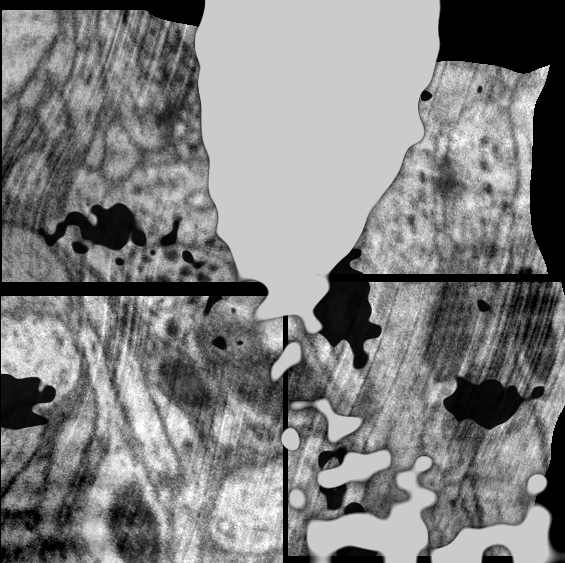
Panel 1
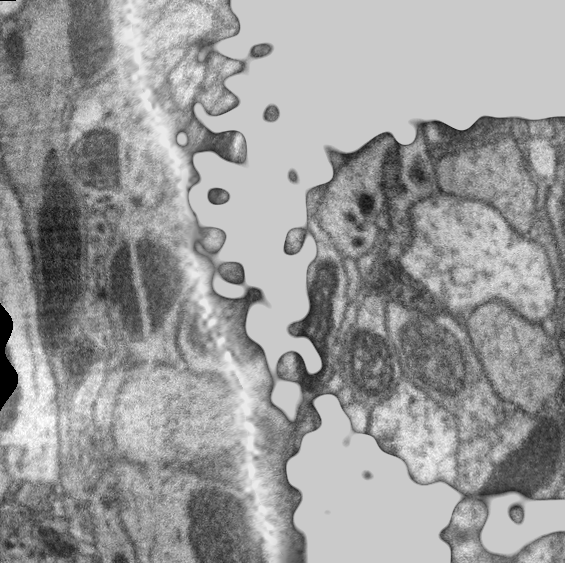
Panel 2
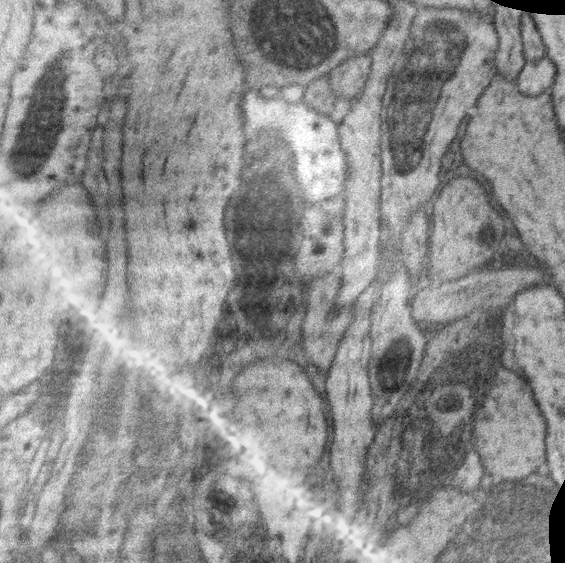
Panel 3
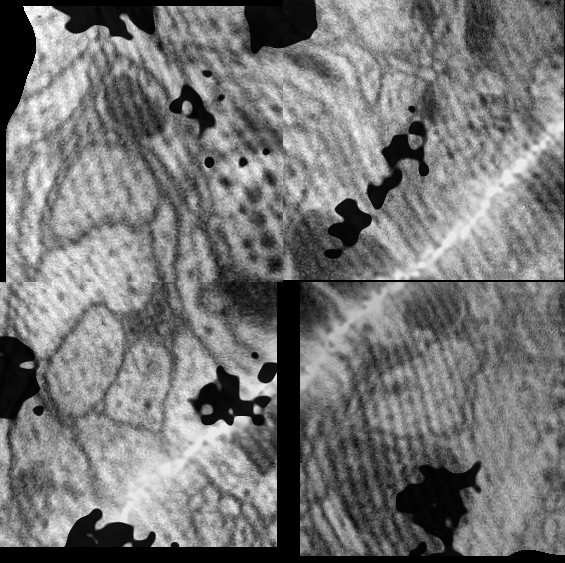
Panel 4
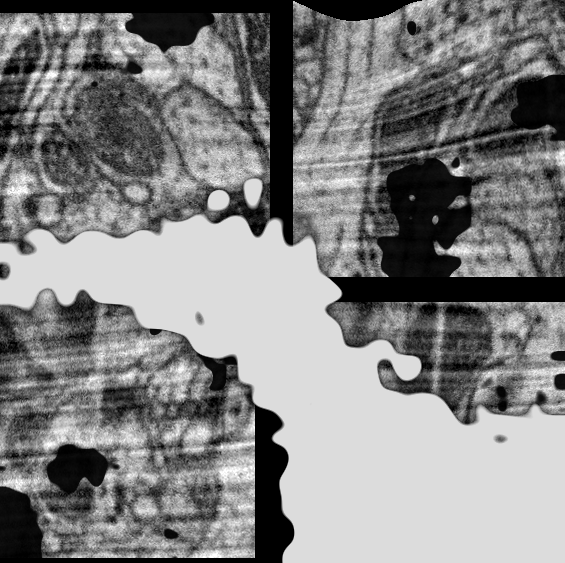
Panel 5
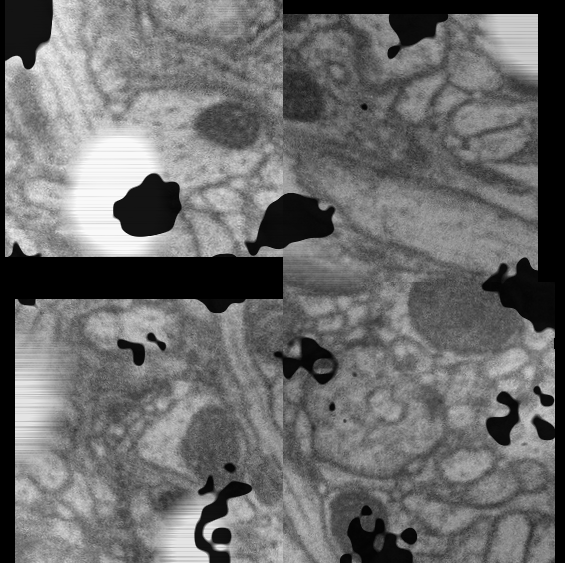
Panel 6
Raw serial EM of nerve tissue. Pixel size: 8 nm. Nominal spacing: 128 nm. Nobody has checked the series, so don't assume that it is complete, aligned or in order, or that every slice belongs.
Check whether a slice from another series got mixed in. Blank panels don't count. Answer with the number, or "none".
6

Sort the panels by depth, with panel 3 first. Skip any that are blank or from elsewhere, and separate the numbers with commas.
3, 1, 4, 2, 5

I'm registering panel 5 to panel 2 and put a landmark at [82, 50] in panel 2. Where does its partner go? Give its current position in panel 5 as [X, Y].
[66, 347]

